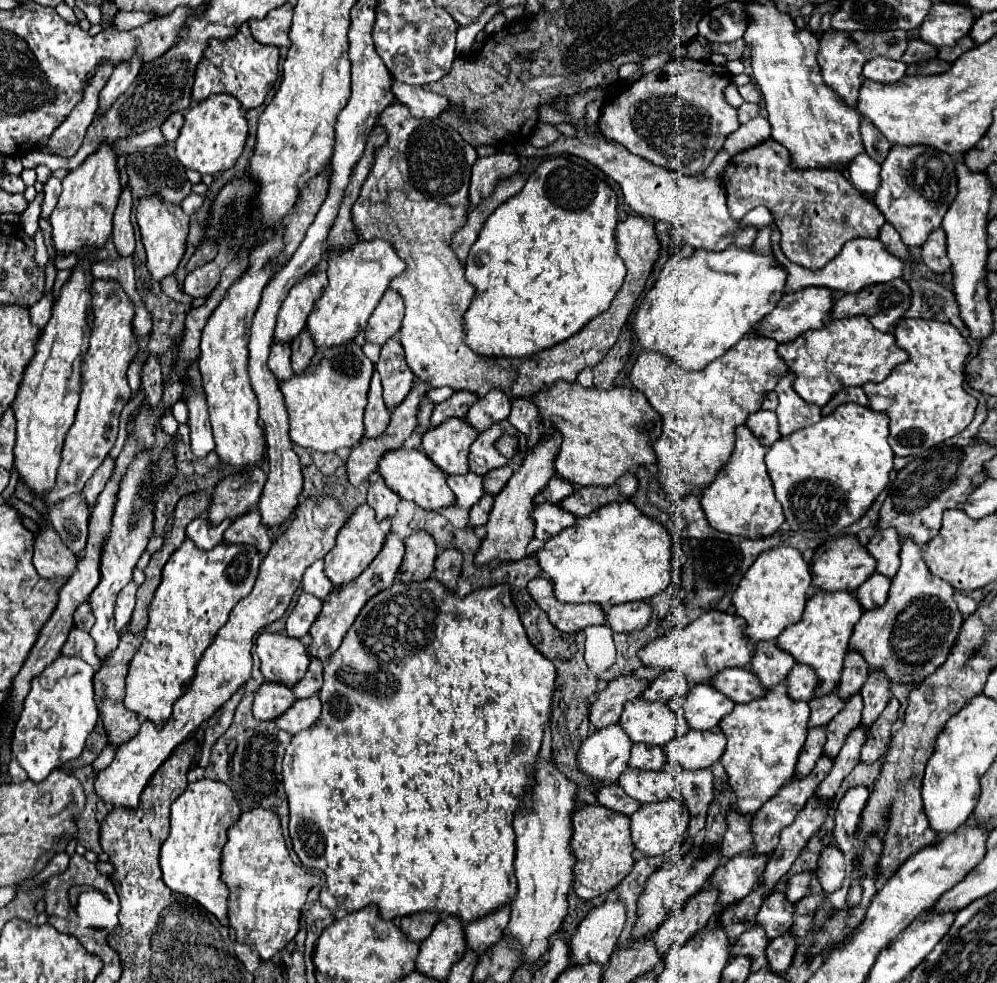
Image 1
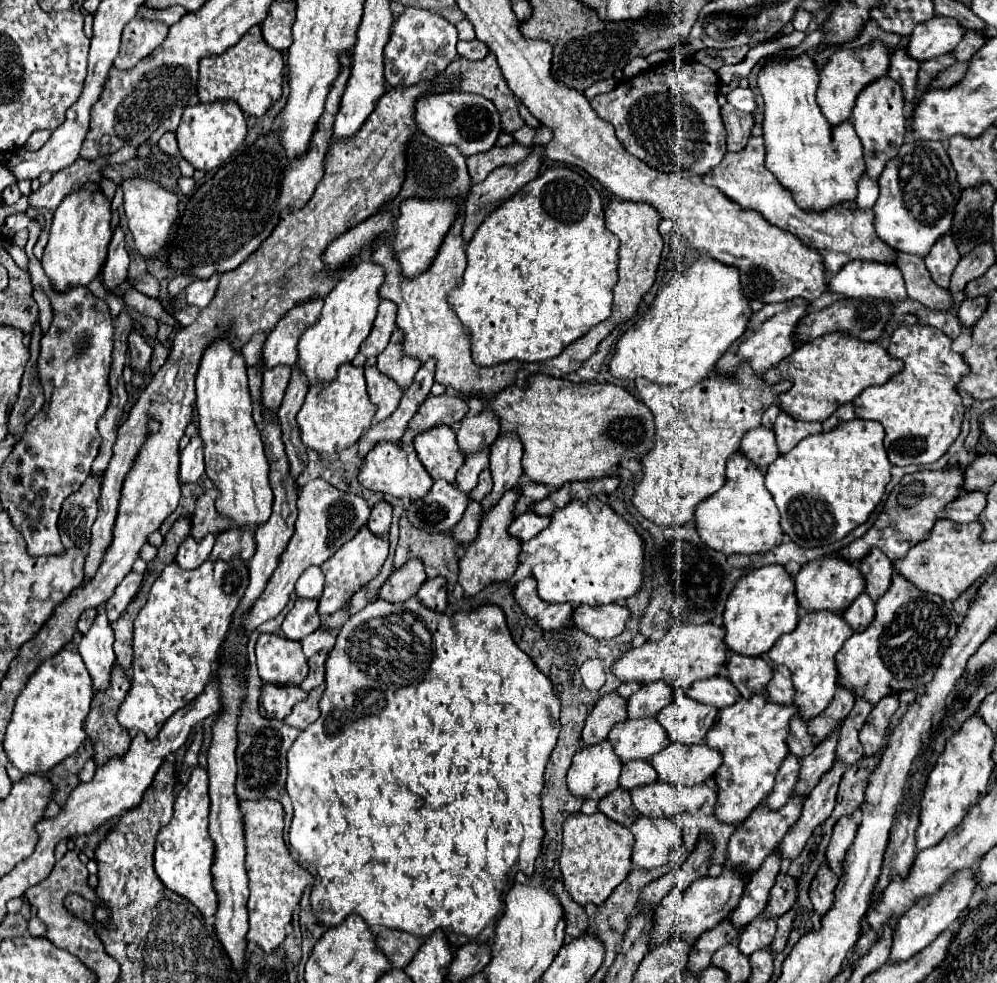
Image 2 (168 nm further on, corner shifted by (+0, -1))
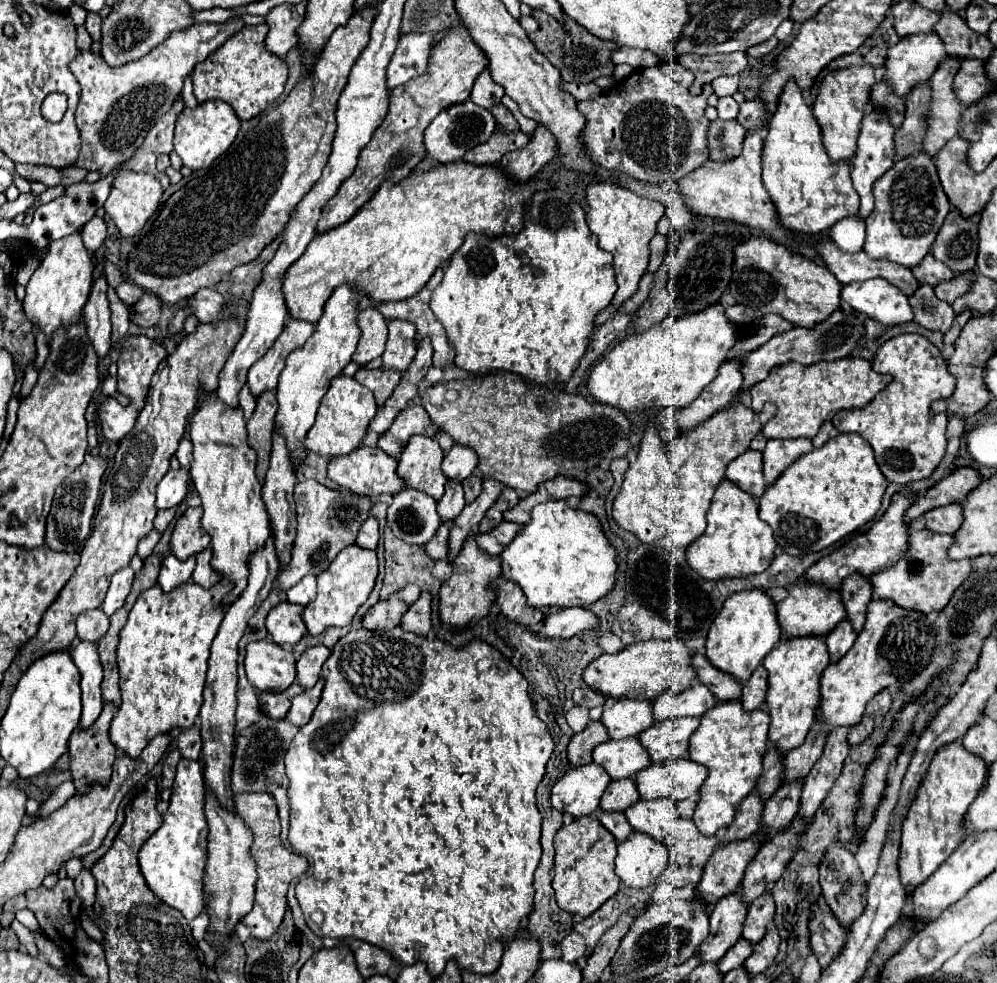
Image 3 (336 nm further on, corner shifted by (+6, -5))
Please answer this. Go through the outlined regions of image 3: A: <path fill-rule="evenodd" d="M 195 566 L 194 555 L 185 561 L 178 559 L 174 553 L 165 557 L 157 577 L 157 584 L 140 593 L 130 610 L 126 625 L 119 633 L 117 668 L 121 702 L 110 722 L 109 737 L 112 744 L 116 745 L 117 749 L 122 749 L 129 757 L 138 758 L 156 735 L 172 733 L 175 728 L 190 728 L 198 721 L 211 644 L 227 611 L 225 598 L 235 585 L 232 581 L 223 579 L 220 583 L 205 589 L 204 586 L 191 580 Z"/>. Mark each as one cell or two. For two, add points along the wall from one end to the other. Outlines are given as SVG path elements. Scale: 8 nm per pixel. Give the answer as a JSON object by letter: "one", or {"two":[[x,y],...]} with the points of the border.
{"A":{"two":[[190,580],[177,585],[169,591],[163,590],[157,583]]}}

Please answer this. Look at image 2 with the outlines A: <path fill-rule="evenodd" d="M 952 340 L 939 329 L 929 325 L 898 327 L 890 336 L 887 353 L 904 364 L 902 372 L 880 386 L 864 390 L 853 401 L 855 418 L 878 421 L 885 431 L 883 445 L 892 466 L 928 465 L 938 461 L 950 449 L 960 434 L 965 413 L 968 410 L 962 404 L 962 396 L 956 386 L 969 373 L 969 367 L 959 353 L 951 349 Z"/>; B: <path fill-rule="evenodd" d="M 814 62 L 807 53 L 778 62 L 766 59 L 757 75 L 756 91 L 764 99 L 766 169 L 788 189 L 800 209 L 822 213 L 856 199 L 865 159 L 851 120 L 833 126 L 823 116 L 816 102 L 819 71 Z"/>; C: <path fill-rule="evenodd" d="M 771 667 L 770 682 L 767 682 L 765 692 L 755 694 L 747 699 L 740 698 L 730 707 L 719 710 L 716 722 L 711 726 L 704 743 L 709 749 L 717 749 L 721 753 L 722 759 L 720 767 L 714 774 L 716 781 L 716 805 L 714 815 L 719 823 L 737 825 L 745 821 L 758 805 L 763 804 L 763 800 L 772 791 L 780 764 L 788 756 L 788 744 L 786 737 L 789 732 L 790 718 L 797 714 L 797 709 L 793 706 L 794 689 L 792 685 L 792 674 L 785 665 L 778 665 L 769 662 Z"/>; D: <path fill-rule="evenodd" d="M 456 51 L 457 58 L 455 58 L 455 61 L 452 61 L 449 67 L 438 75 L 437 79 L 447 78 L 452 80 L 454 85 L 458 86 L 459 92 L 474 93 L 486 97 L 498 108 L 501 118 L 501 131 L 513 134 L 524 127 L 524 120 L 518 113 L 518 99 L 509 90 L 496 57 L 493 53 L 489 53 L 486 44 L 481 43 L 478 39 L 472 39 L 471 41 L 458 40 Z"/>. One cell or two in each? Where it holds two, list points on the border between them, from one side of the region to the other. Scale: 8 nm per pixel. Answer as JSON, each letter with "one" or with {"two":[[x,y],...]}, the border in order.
{"A":"one","B":"one","C":{"two":[[764,693],[770,700],[778,704],[792,706]]},"D":{"two":[[488,51],[485,57],[480,59],[469,59],[462,56],[457,58]]}}

